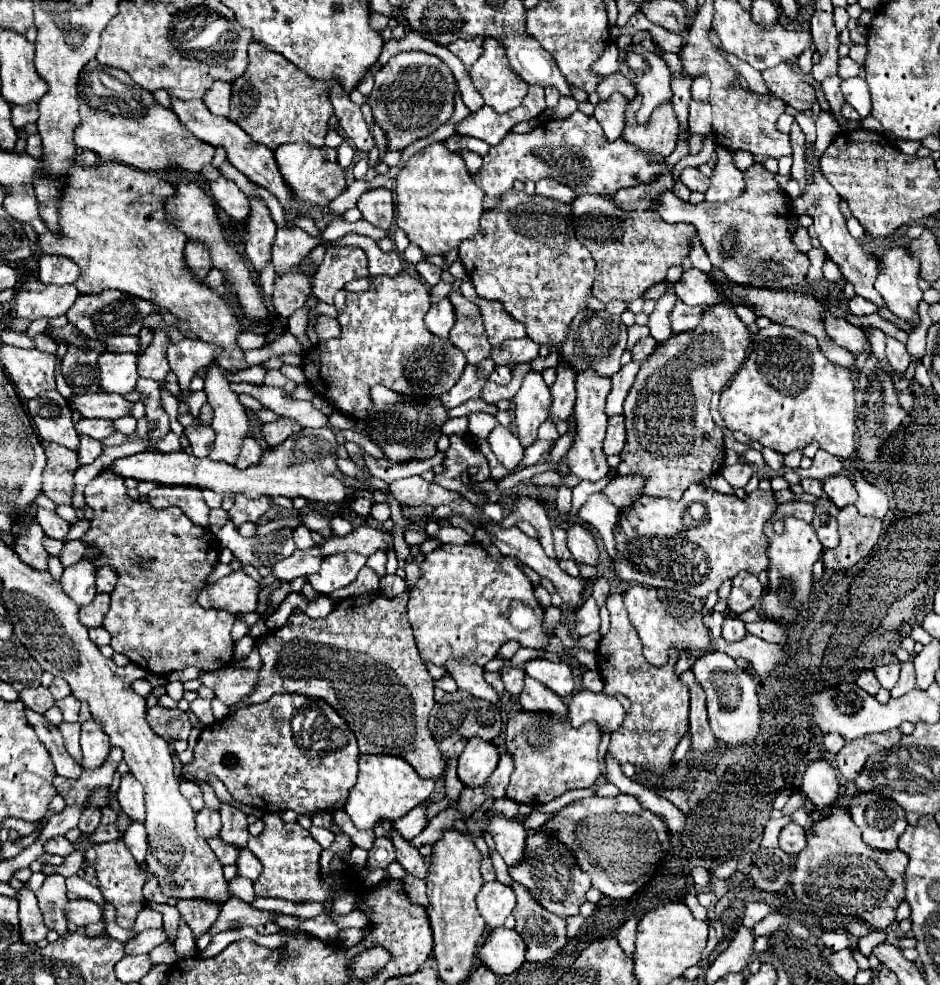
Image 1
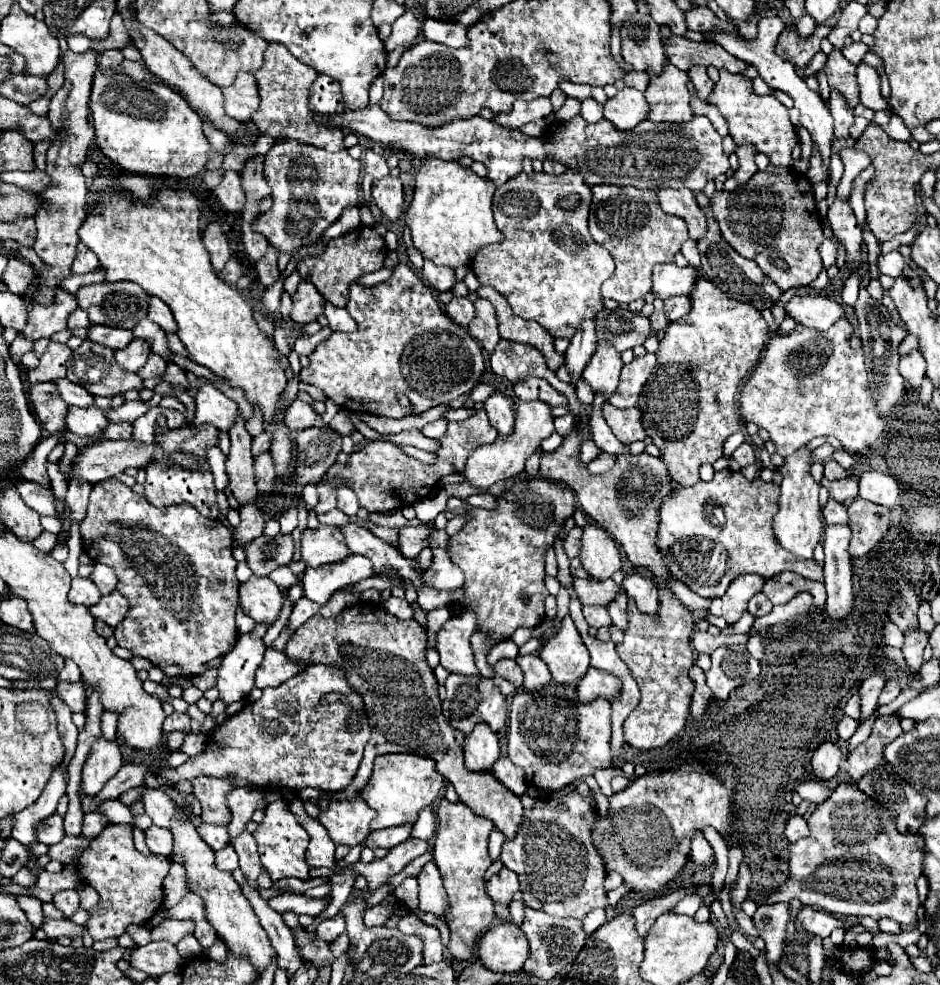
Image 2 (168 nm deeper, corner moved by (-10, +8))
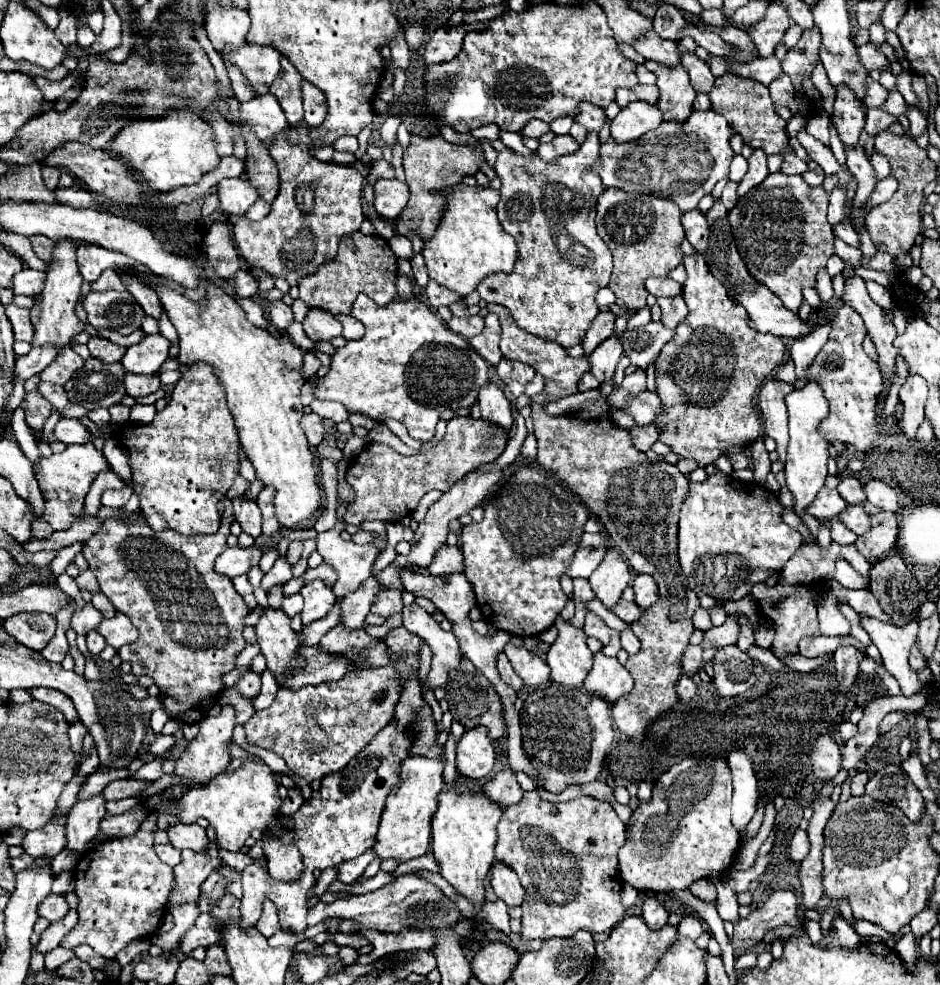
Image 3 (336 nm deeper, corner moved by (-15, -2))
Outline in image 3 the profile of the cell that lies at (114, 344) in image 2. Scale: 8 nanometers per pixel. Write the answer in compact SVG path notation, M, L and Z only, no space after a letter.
M91 337L87 347L89 347L91 355L101 359L103 363L117 363L125 355L125 347L113 343L109 339L103 339L103 337Z

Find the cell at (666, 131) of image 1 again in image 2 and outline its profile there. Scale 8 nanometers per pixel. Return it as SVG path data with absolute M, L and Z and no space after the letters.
M666 63L660 75L650 75L646 99L650 103L648 119L684 123L692 119L690 93L686 89L688 73Z

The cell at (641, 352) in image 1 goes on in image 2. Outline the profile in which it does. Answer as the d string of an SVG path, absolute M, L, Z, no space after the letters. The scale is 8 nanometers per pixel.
M646 353L640 359L634 359L632 363L622 367L622 375L620 375L620 385L618 389L610 395L608 403L618 407L618 409L630 409L638 405L638 397L642 393L642 387L652 371L652 367L656 365L656 357L652 353Z

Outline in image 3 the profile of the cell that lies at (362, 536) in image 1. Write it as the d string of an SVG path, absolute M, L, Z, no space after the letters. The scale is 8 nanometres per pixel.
M443 545L435 553L435 559L431 561L431 567L427 567L431 575L447 575L455 571L463 571L463 555L457 545Z

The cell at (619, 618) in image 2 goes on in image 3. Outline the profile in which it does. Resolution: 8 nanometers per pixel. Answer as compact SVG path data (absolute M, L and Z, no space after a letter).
M625 629L625 631L621 631L621 647L623 647L629 655L635 655L635 653L639 651L641 643L639 643L639 639L635 637L635 633L633 633L633 631Z

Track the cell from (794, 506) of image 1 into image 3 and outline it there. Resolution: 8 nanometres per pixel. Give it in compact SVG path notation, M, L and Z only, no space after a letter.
M849 505L839 517L841 517L841 521L845 523L845 527L851 529L855 535L863 535L863 533L867 533L867 529L871 527L869 515L863 511L861 505Z

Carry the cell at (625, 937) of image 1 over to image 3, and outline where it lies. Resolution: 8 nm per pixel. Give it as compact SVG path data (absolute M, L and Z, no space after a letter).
M649 897L645 903L643 903L643 915L641 915L647 923L647 927L651 927L653 931L661 929L665 923L667 923L667 917L669 913L665 911L665 907L655 899L655 897Z

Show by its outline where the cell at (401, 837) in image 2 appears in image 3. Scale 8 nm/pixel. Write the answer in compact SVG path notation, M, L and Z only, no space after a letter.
M375 849L365 851L363 855L359 855L359 857L355 857L355 859L347 861L347 863L341 863L341 865L337 867L337 871L339 871L337 879L339 879L341 883L345 883L345 885L355 883L355 881L357 881L357 877L365 871L365 867L367 867L375 857L377 857L373 851L375 851Z

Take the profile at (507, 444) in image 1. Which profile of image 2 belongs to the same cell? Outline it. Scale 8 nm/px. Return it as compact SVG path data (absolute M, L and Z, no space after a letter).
M494 391L484 401L484 409L488 413L490 425L500 435L510 435L512 433L512 429L514 429L514 413L512 413L512 403L510 403L510 399L504 393Z

